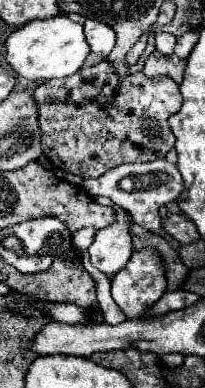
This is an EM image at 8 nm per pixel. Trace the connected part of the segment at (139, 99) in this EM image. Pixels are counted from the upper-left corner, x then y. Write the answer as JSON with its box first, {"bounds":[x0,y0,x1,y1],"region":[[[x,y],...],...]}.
{"bounds":[34,60,182,178],"region":[[[104,60],[96,66],[82,68],[72,76],[42,82],[34,90],[34,98],[38,102],[40,112],[44,156],[54,164],[54,168],[78,174],[82,178],[98,178],[106,170],[124,162],[152,162],[164,158],[176,142],[168,126],[168,118],[180,110],[182,96],[178,84],[168,76],[150,78],[142,72],[118,76],[114,72],[114,66]]]}

